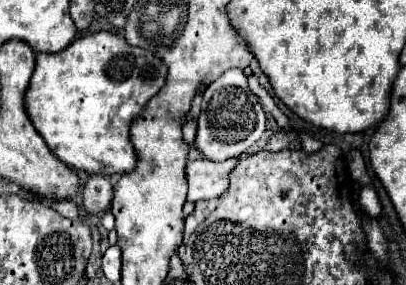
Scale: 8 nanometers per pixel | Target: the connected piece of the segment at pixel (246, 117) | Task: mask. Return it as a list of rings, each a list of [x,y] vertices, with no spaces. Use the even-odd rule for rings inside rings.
[[[242,70],[224,72],[218,80],[214,80],[204,96],[202,96],[202,110],[198,118],[198,134],[196,134],[196,148],[208,160],[228,160],[240,156],[242,152],[250,150],[256,140],[264,134],[266,114],[264,108],[248,88],[248,80]]]

